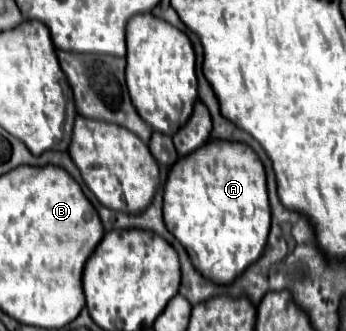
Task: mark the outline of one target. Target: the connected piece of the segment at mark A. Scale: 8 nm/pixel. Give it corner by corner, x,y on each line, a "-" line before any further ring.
209,139
203,147
185,157
179,157
171,165
163,193
163,217
167,229
181,241
193,265
197,265
205,277
219,285
231,283
233,277
241,275
253,261
257,261
269,235
271,209
261,159
245,143

